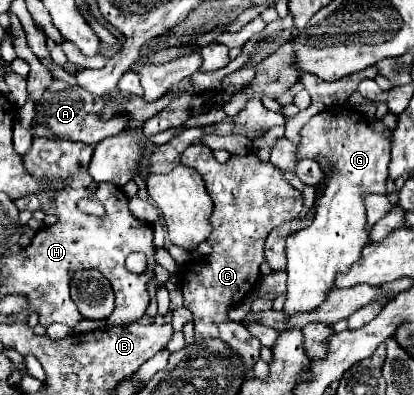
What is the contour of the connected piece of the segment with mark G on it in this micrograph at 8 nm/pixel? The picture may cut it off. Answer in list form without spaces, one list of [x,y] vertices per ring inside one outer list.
[[[343,106],[343,108],[329,108],[319,114],[315,114],[299,132],[299,144],[297,144],[297,158],[317,158],[325,156],[331,162],[331,170],[325,172],[323,182],[315,190],[315,218],[313,222],[291,234],[287,238],[287,302],[285,312],[305,312],[317,308],[325,294],[333,288],[331,280],[335,280],[337,272],[347,272],[355,260],[359,260],[363,246],[369,240],[369,224],[367,224],[367,212],[365,212],[365,198],[369,194],[387,194],[385,182],[387,182],[387,164],[389,164],[389,140],[385,134],[375,132],[367,118],[355,108]]]

